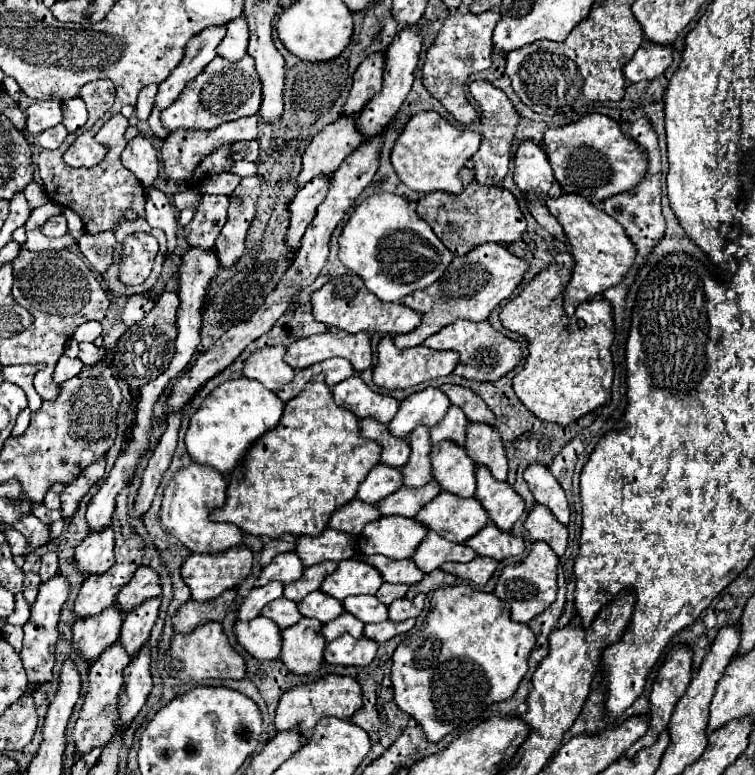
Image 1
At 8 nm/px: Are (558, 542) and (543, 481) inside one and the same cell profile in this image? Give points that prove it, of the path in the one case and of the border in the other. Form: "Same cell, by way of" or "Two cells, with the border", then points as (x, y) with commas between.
Two cells, with the border (537, 502), (548, 507), (561, 524), (567, 525)

